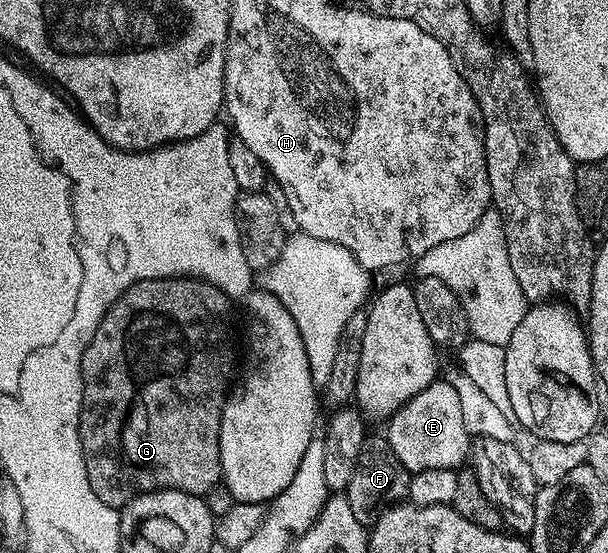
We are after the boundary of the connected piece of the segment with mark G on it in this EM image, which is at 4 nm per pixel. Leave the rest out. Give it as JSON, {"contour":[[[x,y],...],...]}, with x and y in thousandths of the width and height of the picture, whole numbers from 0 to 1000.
{"contour":[[[276,499],[266,506],[227,506],[211,524],[199,530],[176,561],[169,582],[156,597],[156,611],[137,640],[133,667],[140,693],[140,736],[133,741],[133,807],[143,819],[148,848],[146,870],[155,886],[169,901],[173,911],[204,915],[220,897],[237,890],[263,890],[273,882],[289,882],[294,890],[342,893],[354,877],[365,873],[363,816],[363,743],[370,738],[373,711],[378,707],[377,678],[383,673],[383,600],[377,595],[378,537],[329,503],[309,499]]]}

